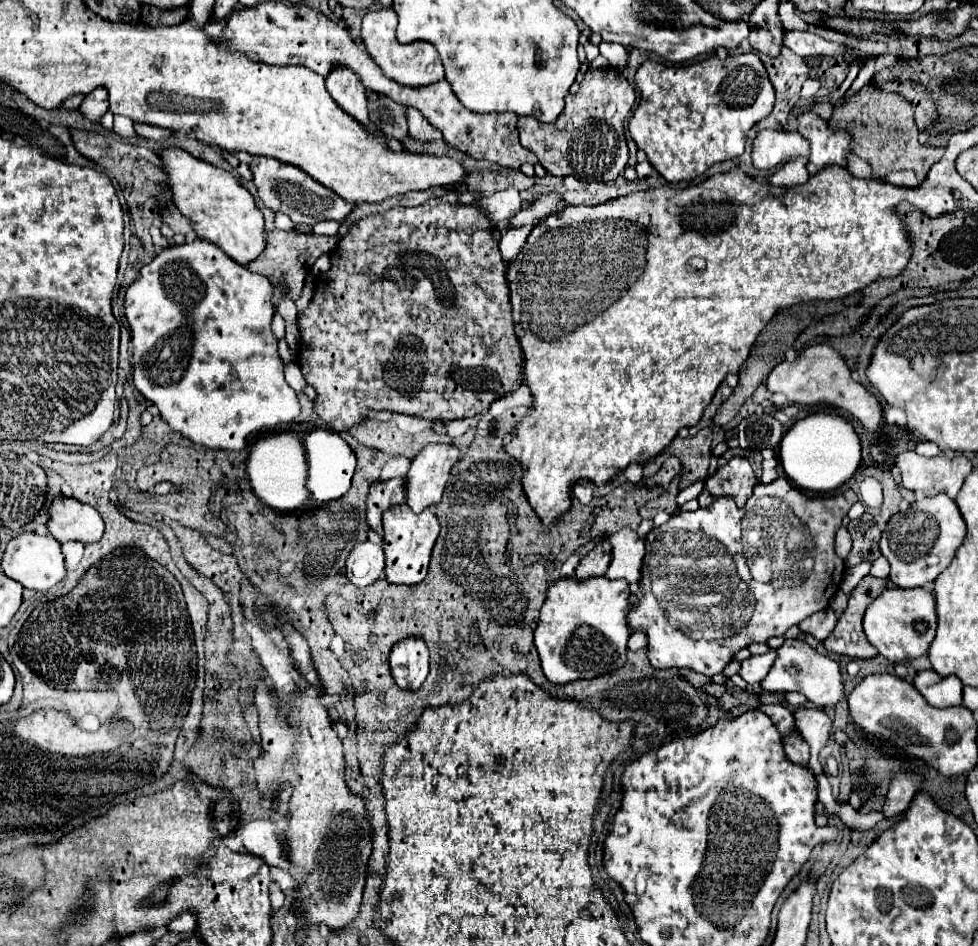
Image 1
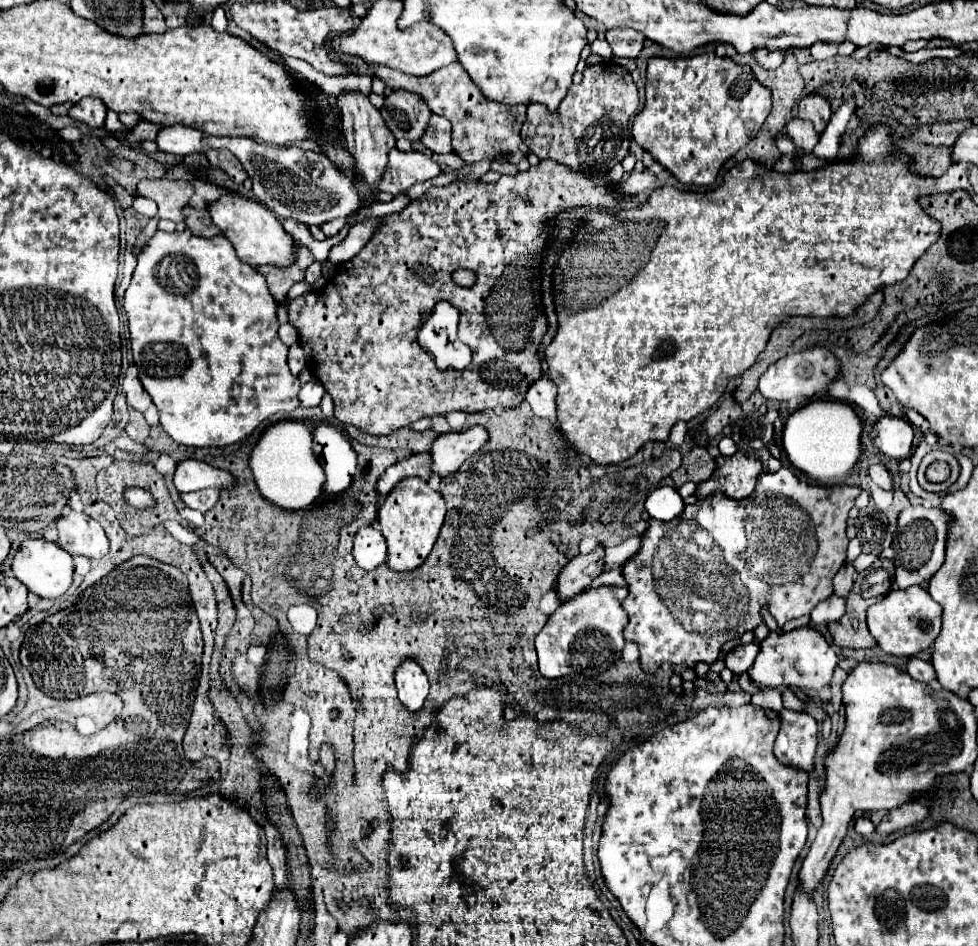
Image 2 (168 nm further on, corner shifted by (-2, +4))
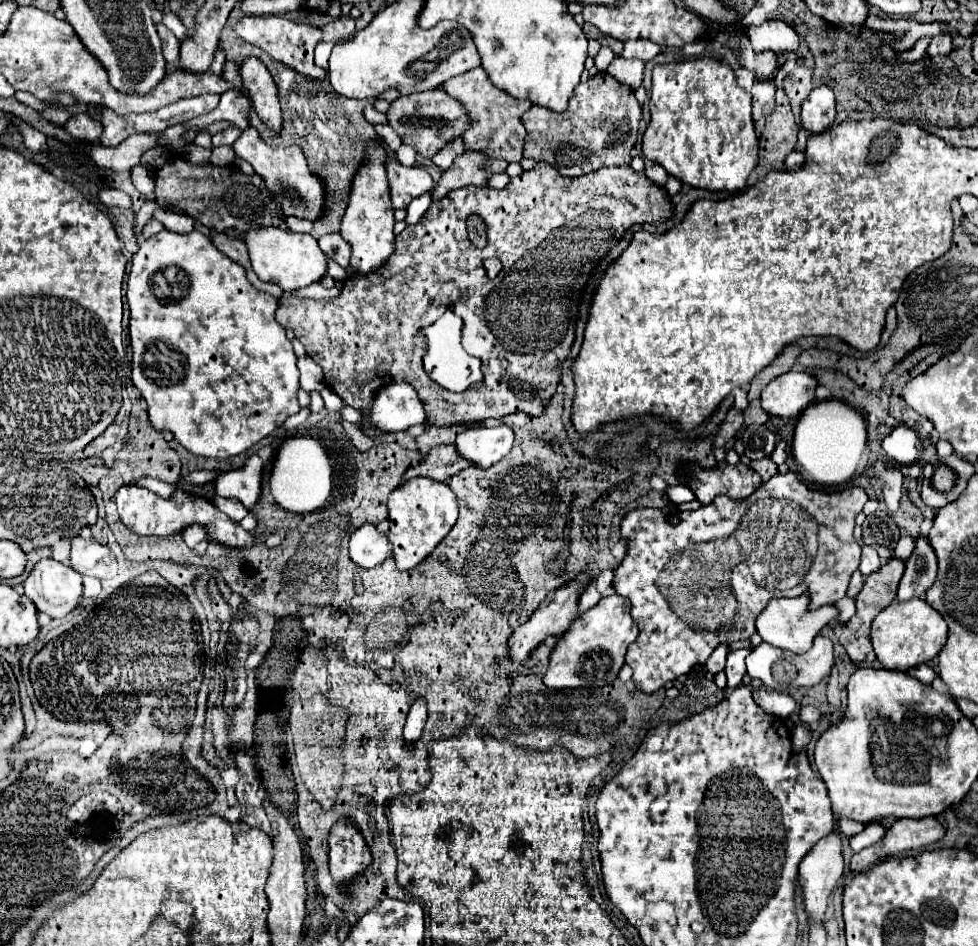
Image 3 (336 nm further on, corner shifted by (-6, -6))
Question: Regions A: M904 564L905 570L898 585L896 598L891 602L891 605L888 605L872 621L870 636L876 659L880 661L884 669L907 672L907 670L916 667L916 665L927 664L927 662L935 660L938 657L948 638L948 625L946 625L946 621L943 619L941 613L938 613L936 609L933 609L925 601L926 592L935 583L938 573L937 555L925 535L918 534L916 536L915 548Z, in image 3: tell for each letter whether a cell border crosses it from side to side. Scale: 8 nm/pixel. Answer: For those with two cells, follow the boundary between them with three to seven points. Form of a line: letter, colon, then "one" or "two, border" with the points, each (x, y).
A: two, border (895, 598), (899, 600), (906, 600), (916, 596), (924, 598)

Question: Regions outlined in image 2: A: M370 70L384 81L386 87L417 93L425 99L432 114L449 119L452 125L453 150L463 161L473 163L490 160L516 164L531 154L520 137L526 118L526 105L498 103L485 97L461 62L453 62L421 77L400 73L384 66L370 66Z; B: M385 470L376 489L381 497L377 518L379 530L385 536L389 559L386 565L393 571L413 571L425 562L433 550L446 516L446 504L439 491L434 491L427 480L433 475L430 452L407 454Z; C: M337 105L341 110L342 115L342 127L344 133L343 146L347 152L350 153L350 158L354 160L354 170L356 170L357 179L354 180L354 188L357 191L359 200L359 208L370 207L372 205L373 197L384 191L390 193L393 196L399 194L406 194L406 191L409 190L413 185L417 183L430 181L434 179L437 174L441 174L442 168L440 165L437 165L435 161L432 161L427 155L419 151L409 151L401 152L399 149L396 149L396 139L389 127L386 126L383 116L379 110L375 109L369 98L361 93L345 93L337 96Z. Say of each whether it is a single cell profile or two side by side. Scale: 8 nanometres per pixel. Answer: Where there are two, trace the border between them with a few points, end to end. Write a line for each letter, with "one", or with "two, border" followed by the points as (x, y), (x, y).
A: one
B: two, border (426, 481), (417, 475), (405, 476), (381, 497)
C: two, border (395, 148), (387, 155), (387, 163), (377, 186), (380, 190)

